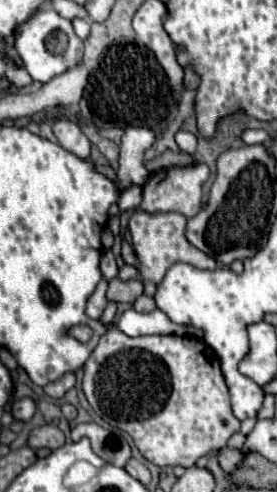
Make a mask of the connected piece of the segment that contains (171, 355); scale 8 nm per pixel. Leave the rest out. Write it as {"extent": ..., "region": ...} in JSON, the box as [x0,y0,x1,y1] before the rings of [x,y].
{"extent":[83,327,241,467],"region":[[[109,327],[87,359],[83,373],[83,393],[93,411],[109,425],[129,433],[141,455],[159,467],[193,467],[199,457],[225,447],[227,439],[239,431],[241,421],[231,411],[221,363],[203,339],[189,335],[129,337],[117,327]]]}

